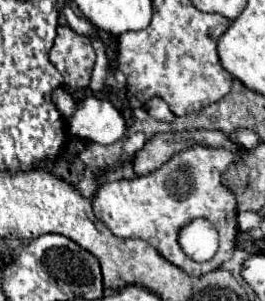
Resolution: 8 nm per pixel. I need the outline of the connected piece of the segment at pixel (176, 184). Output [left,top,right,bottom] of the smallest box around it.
[92,146,238,278]

